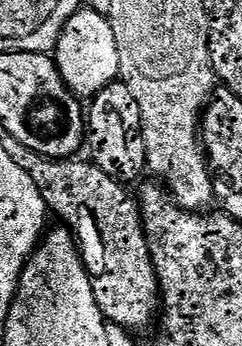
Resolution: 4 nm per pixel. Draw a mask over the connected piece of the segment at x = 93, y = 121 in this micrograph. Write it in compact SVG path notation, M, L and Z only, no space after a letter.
M122 81L106 85L90 99L92 108L86 111L87 130L86 143L92 146L91 162L98 169L121 184L129 185L140 174L145 174L148 166L146 145L142 137L142 113L138 109L138 101L134 101L134 93Z

